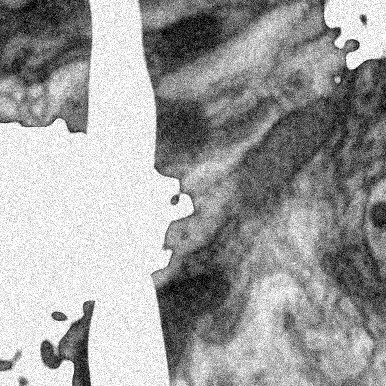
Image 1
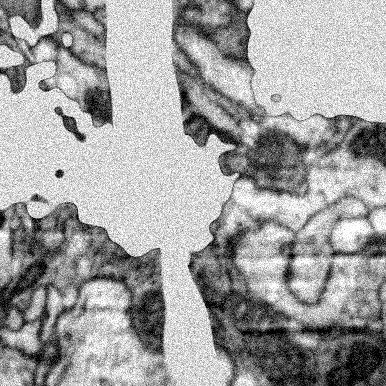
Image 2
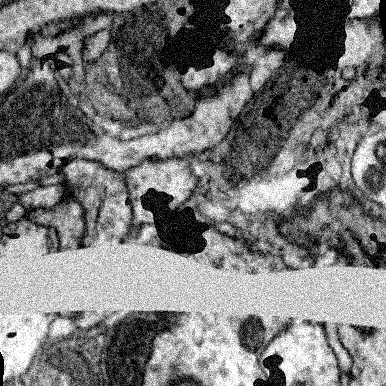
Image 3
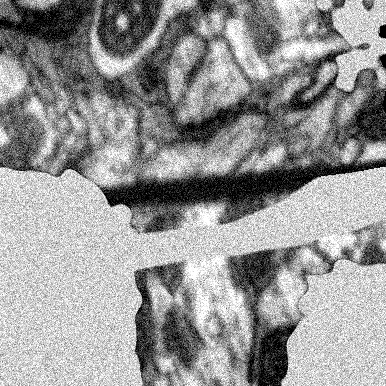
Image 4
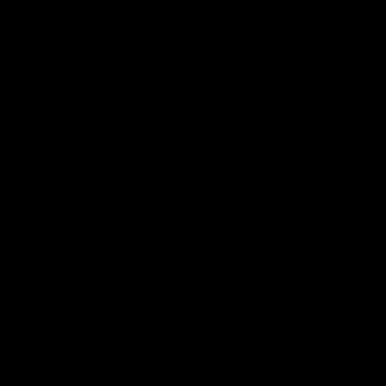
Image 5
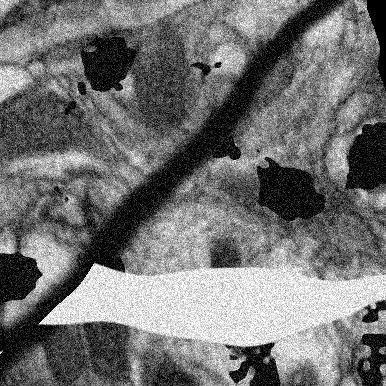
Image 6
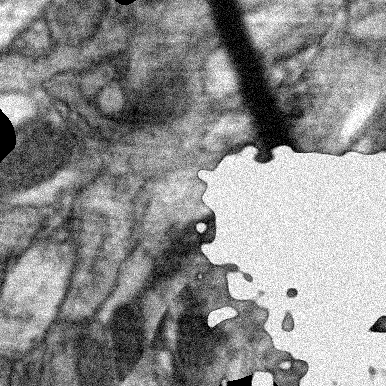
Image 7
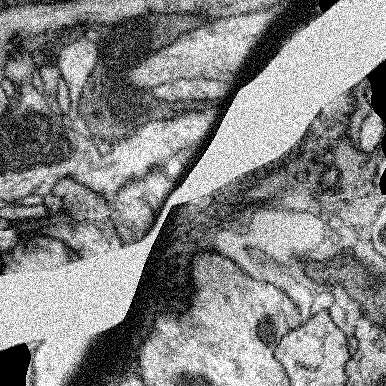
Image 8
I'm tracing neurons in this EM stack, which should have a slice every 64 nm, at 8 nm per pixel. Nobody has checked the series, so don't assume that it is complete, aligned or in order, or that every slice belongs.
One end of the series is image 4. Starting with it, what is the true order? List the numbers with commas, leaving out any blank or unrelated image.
4, 7, 6, 3, 8, 1, 2

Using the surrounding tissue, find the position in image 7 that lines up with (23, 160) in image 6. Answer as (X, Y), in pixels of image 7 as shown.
(16, 194)

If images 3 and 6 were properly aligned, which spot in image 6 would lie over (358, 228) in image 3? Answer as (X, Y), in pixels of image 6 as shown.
(335, 235)

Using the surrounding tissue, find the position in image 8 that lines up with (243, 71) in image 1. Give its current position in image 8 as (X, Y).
(179, 71)

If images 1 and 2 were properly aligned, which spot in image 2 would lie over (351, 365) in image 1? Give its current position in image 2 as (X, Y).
(37, 361)

